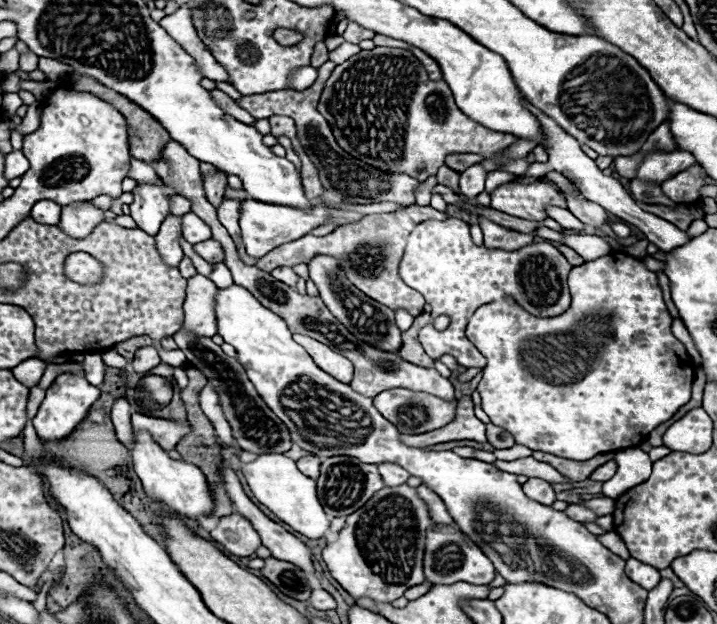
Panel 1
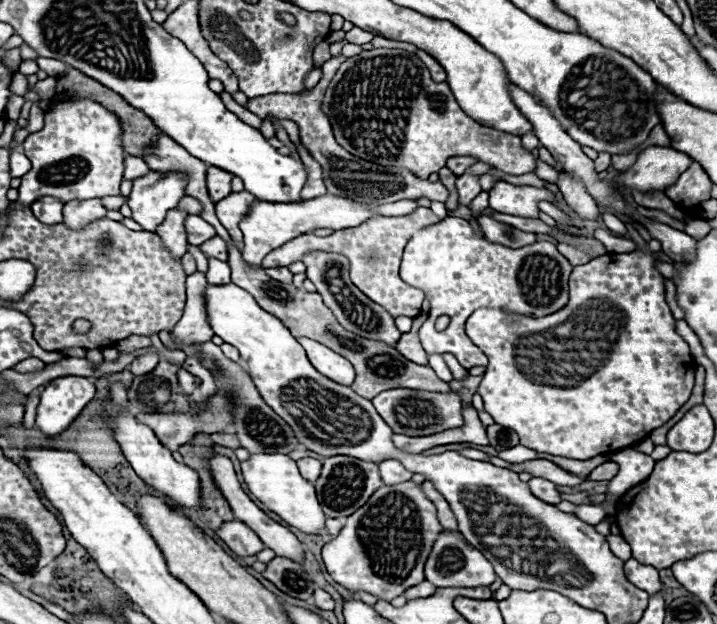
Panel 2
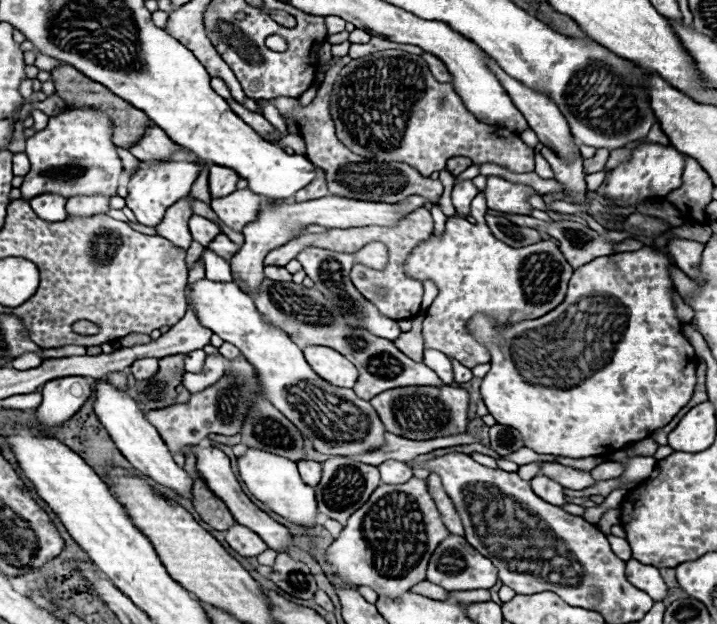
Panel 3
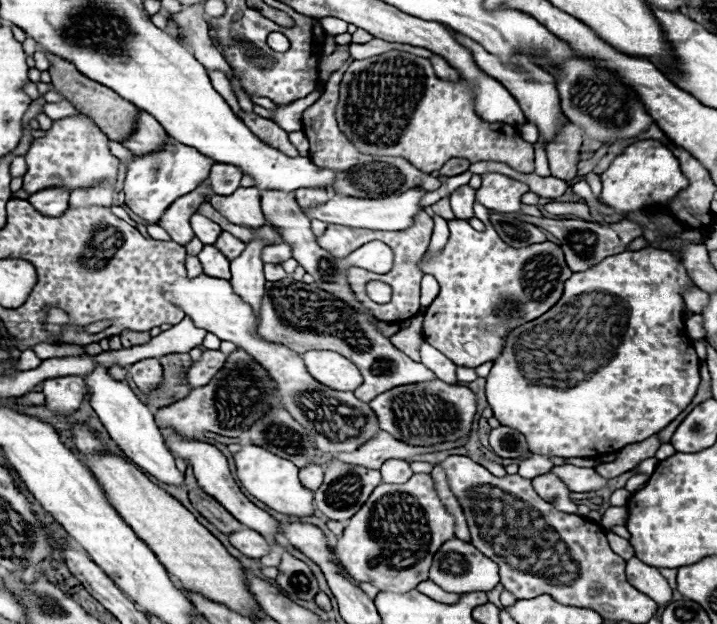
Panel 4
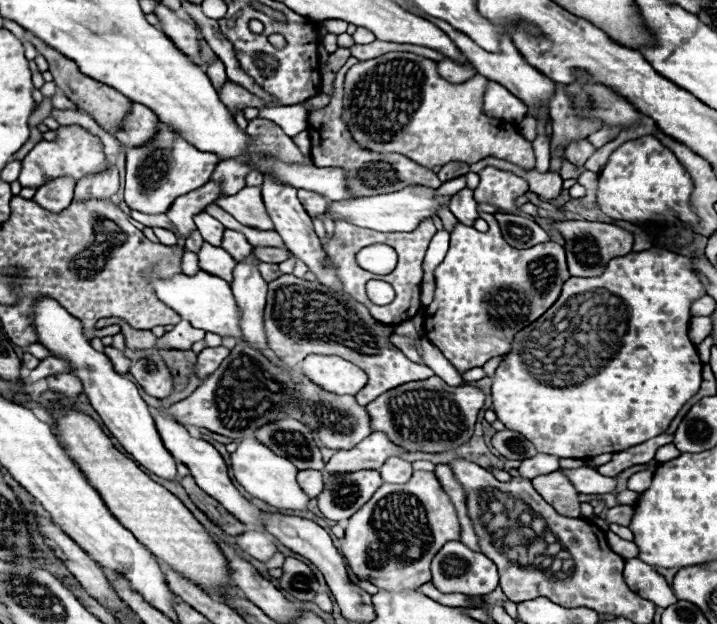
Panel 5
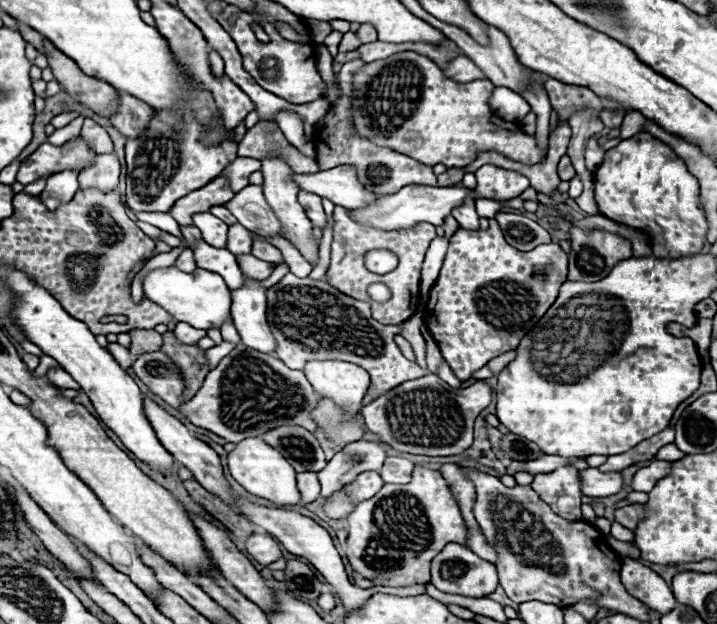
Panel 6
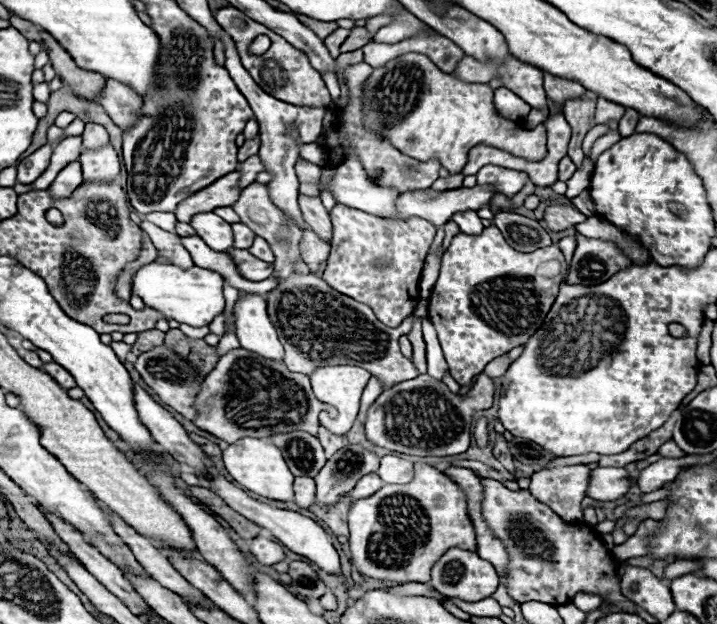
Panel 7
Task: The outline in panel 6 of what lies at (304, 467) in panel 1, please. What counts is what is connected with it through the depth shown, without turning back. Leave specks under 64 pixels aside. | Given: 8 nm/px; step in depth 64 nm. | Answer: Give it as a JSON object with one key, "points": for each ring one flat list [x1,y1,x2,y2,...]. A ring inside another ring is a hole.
{"points":[[304,472,296,476,298,480,298,492,300,492,300,504,310,504,320,496,320,484,314,472]]}

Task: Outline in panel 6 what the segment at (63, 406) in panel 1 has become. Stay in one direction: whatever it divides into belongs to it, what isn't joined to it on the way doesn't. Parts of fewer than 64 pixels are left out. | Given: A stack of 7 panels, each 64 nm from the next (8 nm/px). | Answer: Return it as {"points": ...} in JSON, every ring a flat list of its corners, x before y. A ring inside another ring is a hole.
{"points":[[60,366,50,368,50,370,46,372,46,378,48,378,54,386,58,386,58,388,62,388,62,390,66,390,66,388,72,388,72,390,80,388,80,386,72,380,72,376,70,376,66,370,60,370]]}

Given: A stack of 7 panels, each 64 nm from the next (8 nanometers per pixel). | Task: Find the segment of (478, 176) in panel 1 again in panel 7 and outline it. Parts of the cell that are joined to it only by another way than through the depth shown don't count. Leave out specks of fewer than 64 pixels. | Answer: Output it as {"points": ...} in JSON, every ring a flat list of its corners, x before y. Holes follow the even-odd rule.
{"points":[[468,210,468,212,460,212,460,214,454,214,452,220,458,224,458,228,460,228,462,234,476,236,476,234,480,234,480,232,484,230,480,218,478,218,476,212,472,212,472,210]]}

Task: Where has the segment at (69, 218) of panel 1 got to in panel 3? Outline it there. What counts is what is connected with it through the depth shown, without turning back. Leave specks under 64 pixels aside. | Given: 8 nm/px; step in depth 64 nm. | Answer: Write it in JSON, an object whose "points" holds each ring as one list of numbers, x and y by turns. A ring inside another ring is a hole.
{"points":[[92,194,92,196,72,196,66,202,66,210,70,216,76,214,100,214,100,212,108,212,108,196,102,194]]}

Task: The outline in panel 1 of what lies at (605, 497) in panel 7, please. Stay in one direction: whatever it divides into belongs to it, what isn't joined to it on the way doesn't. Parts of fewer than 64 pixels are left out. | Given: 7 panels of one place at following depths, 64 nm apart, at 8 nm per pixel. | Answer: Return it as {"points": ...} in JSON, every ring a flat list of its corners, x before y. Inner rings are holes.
{"points":[[532,456,530,458,520,458,520,460,512,460,512,462,502,462,502,460,496,460,494,466,498,466,500,470,506,470,506,472,512,472,512,474,524,474,528,478,542,478,542,480,548,480,548,482,558,482,558,484,564,484,564,482,572,482,570,478,562,476,556,468,552,468,550,464,546,462,540,462,540,460,534,460]]}

